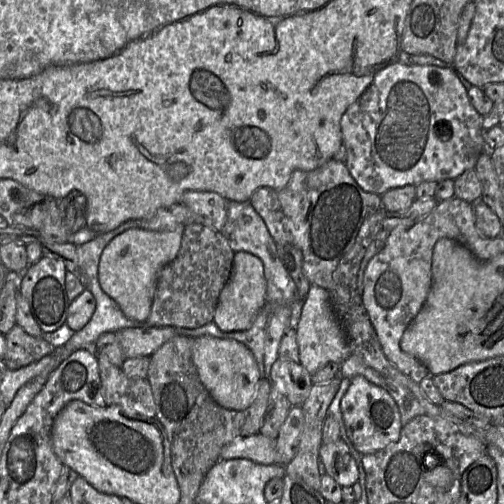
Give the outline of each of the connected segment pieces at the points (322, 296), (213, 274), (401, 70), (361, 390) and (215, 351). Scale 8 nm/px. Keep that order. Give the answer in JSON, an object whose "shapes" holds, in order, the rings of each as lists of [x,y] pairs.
{"shapes":[[[[311,285],[304,298],[301,316],[297,327],[297,344],[300,364],[312,375],[329,362],[342,363],[349,355],[350,348],[326,289]]],[[[200,223],[185,227],[181,247],[176,258],[159,273],[148,327],[196,329],[213,322],[219,295],[227,283],[234,252],[225,237]]],[[[396,62],[386,66],[376,73],[370,86],[347,108],[341,118],[342,144],[345,145],[347,150],[345,165],[351,176],[363,190],[380,196],[390,189],[406,185],[417,186],[424,181],[434,181],[438,183],[446,179],[454,180],[466,170],[475,169],[479,157],[485,151],[485,132],[482,127],[482,121],[483,116],[480,115],[472,105],[467,89],[453,70],[429,64],[405,65]]],[[[356,375],[351,379],[341,400],[341,411],[347,437],[360,453],[376,453],[399,440],[402,425],[396,402],[386,390],[364,376]]],[[[212,336],[195,338],[192,342],[192,361],[203,386],[220,406],[241,411],[251,405],[261,374],[252,352],[243,343]]]]}

